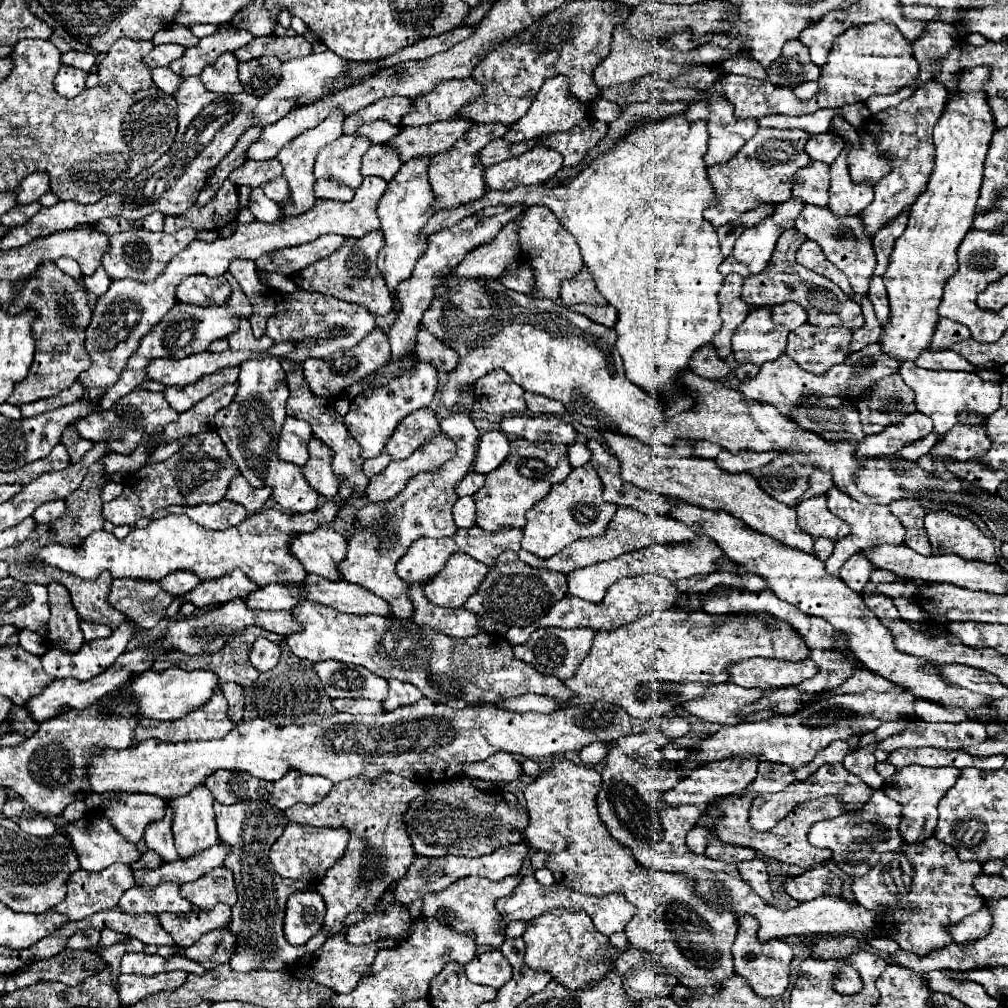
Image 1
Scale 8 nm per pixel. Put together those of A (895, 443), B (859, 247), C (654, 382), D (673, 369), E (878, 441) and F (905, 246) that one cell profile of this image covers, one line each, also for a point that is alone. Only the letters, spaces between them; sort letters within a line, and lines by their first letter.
A E
B
C D
F

